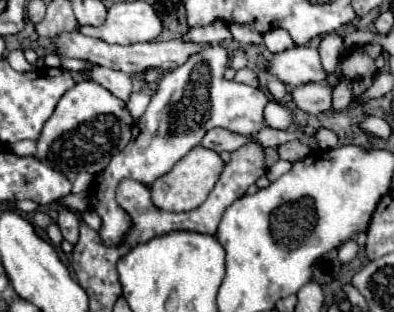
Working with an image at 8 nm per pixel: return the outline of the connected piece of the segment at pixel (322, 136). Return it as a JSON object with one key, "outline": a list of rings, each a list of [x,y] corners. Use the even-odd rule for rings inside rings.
{"outline":[[[317,130],[315,136],[319,140],[319,148],[321,150],[331,150],[331,148],[337,146],[337,136],[331,130]]]}

